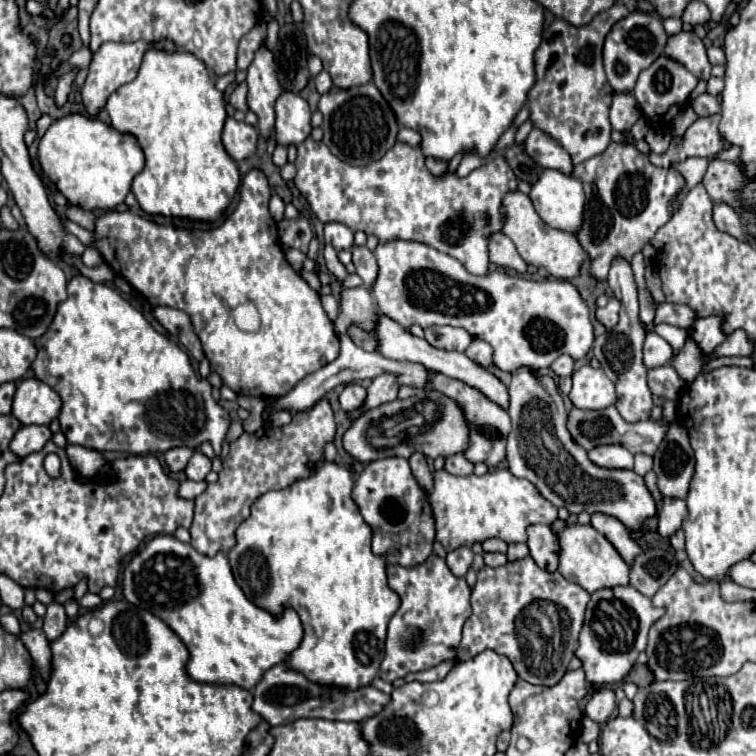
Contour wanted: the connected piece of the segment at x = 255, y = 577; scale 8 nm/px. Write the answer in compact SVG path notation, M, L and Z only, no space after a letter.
M324 459L308 465L314 469L312 475L294 481L286 489L268 491L252 503L252 515L236 529L236 545L228 553L228 561L236 583L252 603L274 615L284 607L292 607L300 615L304 639L290 655L290 667L316 683L362 687L372 683L378 673L384 655L386 625L390 615L396 613L400 599L388 587L386 557L372 553L372 527L362 519L352 499L352 467Z

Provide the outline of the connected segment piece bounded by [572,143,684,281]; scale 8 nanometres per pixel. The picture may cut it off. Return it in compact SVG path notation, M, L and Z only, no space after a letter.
M610 143L610 147L602 155L576 165L572 177L576 177L582 183L586 193L584 221L576 231L576 239L590 259L588 263L590 275L598 281L608 279L610 265L616 257L622 257L630 263L632 257L654 237L654 233L672 217L670 201L684 187L684 177L678 171L674 171L672 167L656 167L648 161L648 155L640 153L634 145L620 145L620 143Z

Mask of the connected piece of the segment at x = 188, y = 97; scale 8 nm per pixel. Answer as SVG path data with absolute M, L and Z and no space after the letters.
M150 47L144 53L138 77L132 83L118 87L106 101L112 127L122 133L132 133L144 155L146 165L132 181L132 193L140 207L150 215L186 217L192 221L214 221L228 207L240 185L236 163L222 147L222 127L226 121L224 95L214 87L210 73L196 55L188 51L164 51Z

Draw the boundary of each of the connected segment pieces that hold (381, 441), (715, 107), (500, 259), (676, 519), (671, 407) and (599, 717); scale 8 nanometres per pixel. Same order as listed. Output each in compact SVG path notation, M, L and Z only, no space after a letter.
M416 391L410 399L396 399L368 411L360 419L352 423L352 427L344 433L344 449L358 461L378 461L386 457L404 457L410 459L414 453L422 453L428 459L438 455L448 457L454 453L462 453L466 449L468 427L462 419L462 411L458 405L438 395L436 391Z
M702 93L698 95L694 101L692 101L692 109L700 115L700 117L706 117L706 115L714 115L720 111L720 101L718 97L710 95L710 93Z
M492 233L488 237L488 253L490 253L490 261L494 265L510 267L510 269L516 269L518 273L526 271L526 263L518 255L516 245L502 233Z
M664 497L664 503L658 513L658 533L662 537L670 537L674 531L680 529L684 519L686 519L686 501Z
M665 400L663 404L664 419L660 421L646 421L646 423L626 423L618 409L606 407L606 409L598 409L598 411L590 411L590 409L578 409L572 407L568 413L568 431L572 435L572 439L576 443L580 443L586 451L598 447L598 445L606 445L606 443L616 443L616 445L624 445L630 453L646 453L646 455L654 455L654 451L658 449L660 441L666 435L668 425L674 421L676 417L676 403L672 400Z
M612 689L594 691L590 703L586 705L586 715L598 723L606 723L616 709L616 697Z

